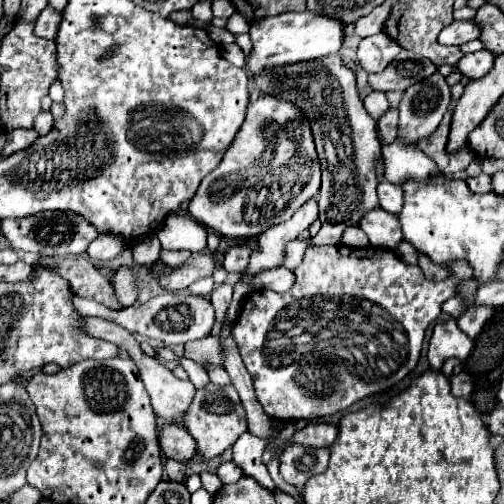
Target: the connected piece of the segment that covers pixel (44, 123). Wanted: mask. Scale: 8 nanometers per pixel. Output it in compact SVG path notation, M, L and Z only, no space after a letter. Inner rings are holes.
M42 111L40 117L36 117L36 123L34 123L34 131L38 135L48 135L48 131L52 131L52 125L54 125L54 119L50 113Z

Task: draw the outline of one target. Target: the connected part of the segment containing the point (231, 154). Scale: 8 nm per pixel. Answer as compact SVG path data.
M262 95L258 101L248 105L246 119L240 131L236 133L234 143L228 147L220 165L202 179L194 199L190 201L188 213L198 223L206 225L208 229L214 229L214 233L222 237L230 239L256 237L262 231L266 231L266 227L288 221L296 213L296 209L300 209L310 197L318 193L318 189L320 189L320 163L308 119L304 119L304 113L294 103L276 99L272 95Z

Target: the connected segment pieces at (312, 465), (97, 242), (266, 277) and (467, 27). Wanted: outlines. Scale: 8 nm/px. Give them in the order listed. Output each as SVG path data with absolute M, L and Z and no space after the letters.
M292 445L280 455L280 475L286 483L302 489L304 483L328 467L328 449L310 449Z
M98 235L90 247L88 247L88 255L96 261L110 261L114 257L118 257L122 251L126 251L128 247L124 247L124 239L116 237L116 235Z
M276 267L276 269L270 269L270 271L262 271L258 273L256 277L250 277L250 279L244 279L246 283L250 283L252 287L260 287L260 289L272 289L272 291L288 291L296 277L290 269L286 267Z
M454 21L448 27L444 27L438 35L438 43L442 45L464 45L480 35L480 29L474 21Z

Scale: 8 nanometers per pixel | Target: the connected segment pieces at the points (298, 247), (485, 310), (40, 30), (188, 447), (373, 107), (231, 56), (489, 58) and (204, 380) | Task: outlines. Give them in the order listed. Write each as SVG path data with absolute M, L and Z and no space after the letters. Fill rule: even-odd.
M296 239L296 241L292 241L292 243L288 245L288 251L286 251L286 257L284 257L284 263L282 263L282 265L290 267L290 269L298 267L298 265L302 263L302 257L304 257L306 247L310 247L310 243L304 241L304 239Z
M488 305L472 307L472 309L464 311L464 315L460 315L458 327L460 327L470 339L476 339L478 333L482 331L482 327L492 319L492 315L494 315L494 309L488 307Z
M46 5L46 9L40 13L40 17L36 21L34 33L38 37L44 37L44 39L56 39L56 33L58 33L58 27L60 27L60 19L62 19L62 13L52 9L50 5Z
M168 423L160 429L158 439L160 439L160 447L166 457L180 459L182 463L190 463L192 457L196 455L194 437L184 427Z
M372 91L372 93L364 99L364 107L366 107L366 111L370 113L370 117L376 119L376 121L380 119L380 115L384 115L384 113L390 109L386 95L384 95L384 93L376 93L376 91Z
M224 45L224 47L222 47L222 55L224 55L224 59L230 61L232 65L244 67L244 63L246 63L246 55L240 51L238 45Z
M480 49L476 53L468 53L460 59L458 63L458 69L464 77L468 79L478 79L478 77L484 77L492 65L494 65L494 55L488 51L488 49Z
M186 357L179 358L181 366L188 374L189 380L193 383L196 389L202 389L208 385L210 379L204 369L196 365L194 361L186 359Z

